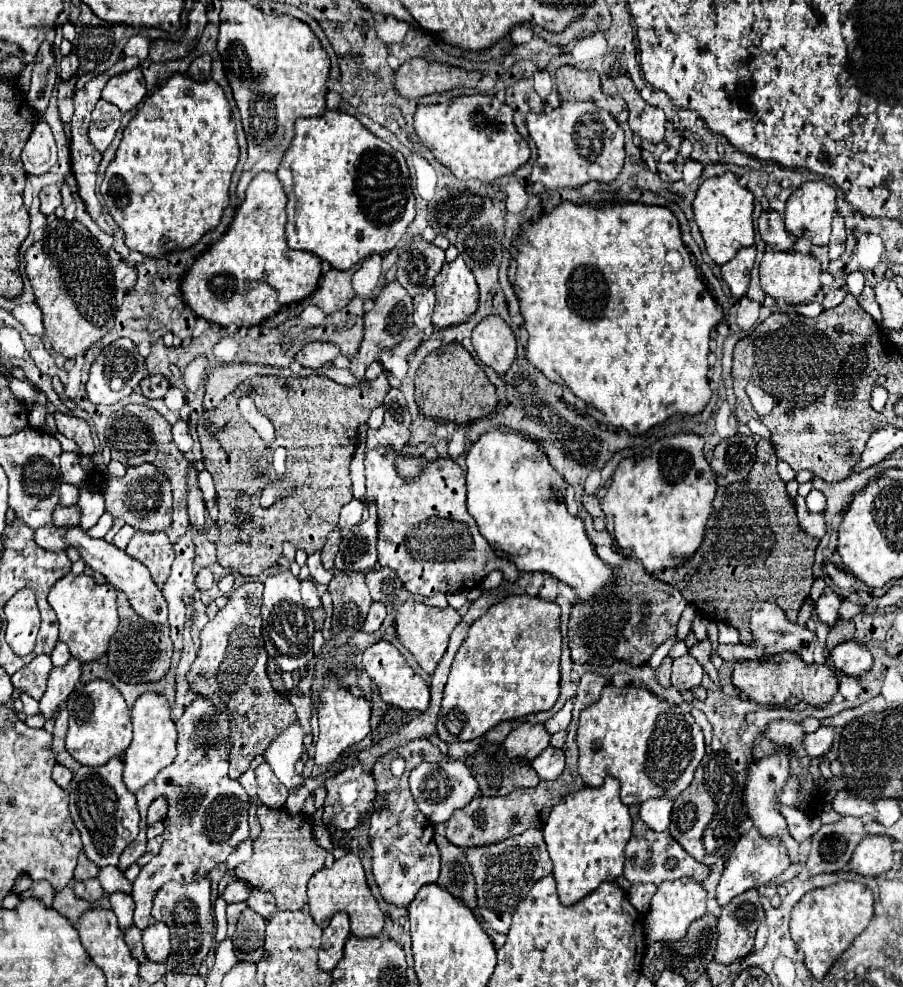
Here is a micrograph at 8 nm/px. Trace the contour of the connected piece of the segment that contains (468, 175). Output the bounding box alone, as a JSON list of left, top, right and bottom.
[414,96,530,182]

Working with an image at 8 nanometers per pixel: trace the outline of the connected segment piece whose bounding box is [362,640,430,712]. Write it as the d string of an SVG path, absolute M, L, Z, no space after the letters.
M380 640L376 644L372 644L370 648L364 650L362 654L362 664L364 670L368 672L368 676L376 682L380 696L386 704L402 708L402 710L418 710L424 712L428 708L428 700L430 700L430 686L426 684L426 680L422 676L418 676L404 660L404 656L396 650L396 646L392 646L386 640Z

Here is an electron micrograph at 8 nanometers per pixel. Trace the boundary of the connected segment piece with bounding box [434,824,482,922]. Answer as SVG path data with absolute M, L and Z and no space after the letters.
M444 824L434 826L434 840L436 840L436 844L440 848L440 854L442 854L442 868L440 868L438 884L448 888L454 896L458 896L482 922L480 912L476 908L474 878L472 878L472 872L468 868L468 862L464 860L464 852L458 846L454 846L446 840L444 830L446 830Z

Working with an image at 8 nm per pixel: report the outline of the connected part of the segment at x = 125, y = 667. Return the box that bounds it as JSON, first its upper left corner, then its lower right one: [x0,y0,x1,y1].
[106,590,172,682]

